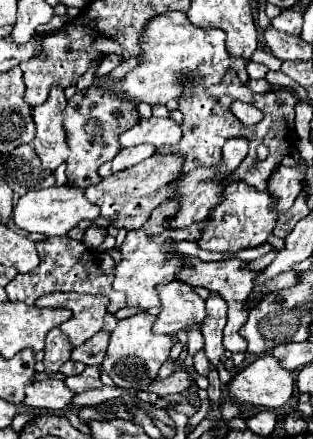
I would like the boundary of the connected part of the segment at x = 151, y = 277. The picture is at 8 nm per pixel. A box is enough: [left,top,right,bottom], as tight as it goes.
[113,198,205,310]

